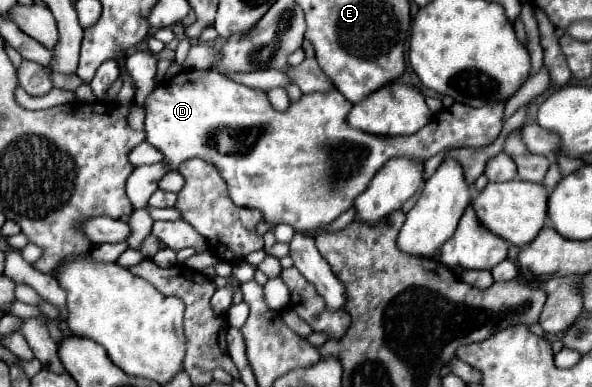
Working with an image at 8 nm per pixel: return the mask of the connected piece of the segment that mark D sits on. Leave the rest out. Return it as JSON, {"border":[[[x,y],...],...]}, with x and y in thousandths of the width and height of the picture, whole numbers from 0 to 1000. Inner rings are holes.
{"border":[[[311,176],[311,186],[297,191],[287,207],[277,207],[257,243],[250,243],[243,279],[247,367],[270,388],[277,413],[264,429],[233,429],[216,455],[213,501],[226,537],[243,537],[250,527],[250,512],[267,491],[267,470],[277,450],[301,439],[311,413],[334,403],[368,434],[372,455],[385,475],[385,501],[399,532],[432,537],[453,574],[483,574],[500,599],[530,594],[537,584],[557,579],[574,553],[581,553],[595,532],[598,512],[622,486],[632,450],[659,408],[693,408],[703,419],[720,419],[753,382],[818,382],[845,351],[851,305],[851,264],[834,264],[811,279],[770,264],[764,269],[764,279],[733,295],[723,326],[716,326],[716,336],[709,336],[706,346],[696,346],[689,357],[632,357],[628,346],[608,346],[608,336],[595,336],[584,320],[591,264],[571,233],[514,243],[503,264],[493,264],[486,284],[470,289],[453,264],[449,238],[409,222],[382,196],[372,196],[361,181],[328,176]]]}

